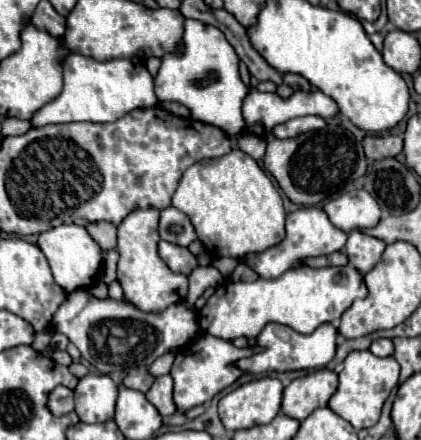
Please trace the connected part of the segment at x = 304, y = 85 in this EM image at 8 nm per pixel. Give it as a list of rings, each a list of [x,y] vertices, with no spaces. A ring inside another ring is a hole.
[[[286,73],[286,75],[284,75],[284,83],[290,85],[294,91],[310,91],[310,89],[312,89],[312,85],[310,85],[302,75]]]

